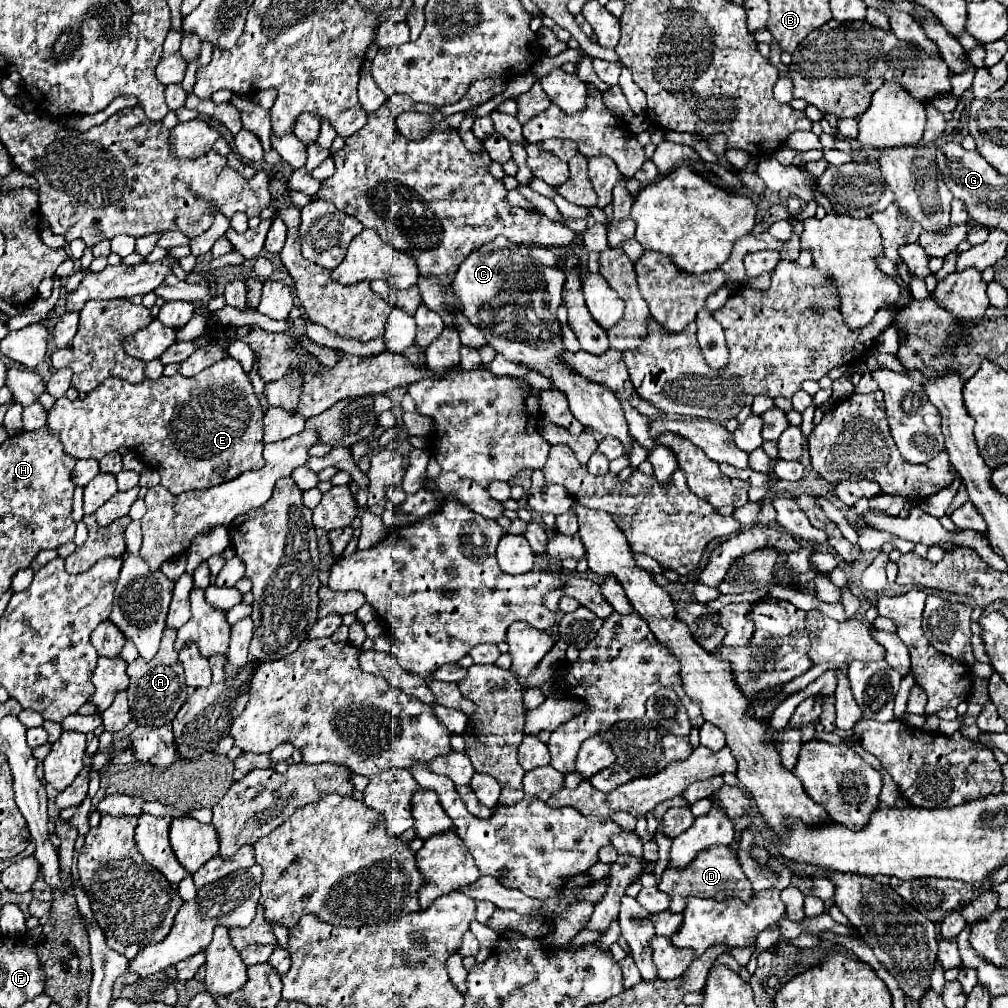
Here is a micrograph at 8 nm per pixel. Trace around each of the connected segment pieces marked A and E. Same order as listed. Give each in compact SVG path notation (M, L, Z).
M165 627L157 655L151 661L137 657L127 667L127 673L131 677L131 685L127 689L129 707L131 707L133 721L137 725L155 725L157 727L161 723L173 721L177 711L181 709L181 705L187 699L187 683L185 683L185 675L183 675L183 663L179 663L179 659L177 659L175 639L177 639L177 629Z
M233 357L207 367L195 377L187 379L183 375L159 379L143 379L133 385L119 377L105 379L95 391L85 399L69 401L67 397L57 399L49 413L47 425L53 429L73 459L95 459L101 461L107 453L117 451L121 445L145 453L145 461L157 469L161 475L161 485L173 495L193 489L207 489L213 485L227 483L249 469L261 469L263 459L263 409L253 393L251 381L247 379L243 367Z

